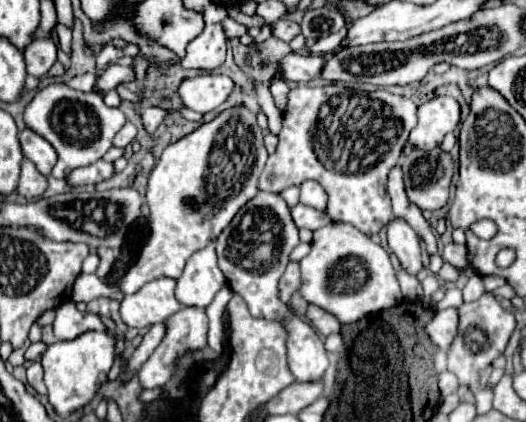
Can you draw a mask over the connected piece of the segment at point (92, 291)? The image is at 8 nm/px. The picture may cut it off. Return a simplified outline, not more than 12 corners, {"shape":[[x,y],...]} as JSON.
{"shape":[[81,273],[73,285],[71,299],[89,303],[95,297],[122,301],[117,286],[96,274]]}

